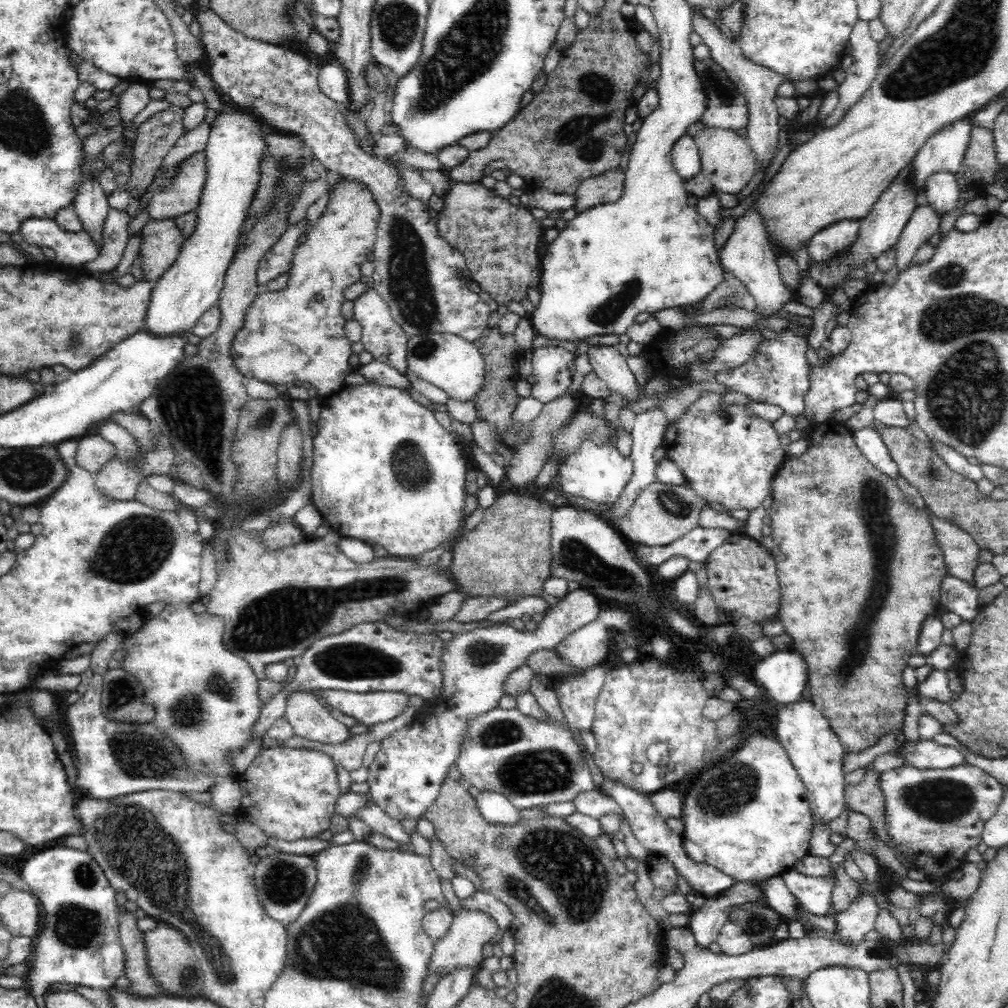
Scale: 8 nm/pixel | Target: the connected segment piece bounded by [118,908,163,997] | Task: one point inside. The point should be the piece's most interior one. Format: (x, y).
(141, 983)

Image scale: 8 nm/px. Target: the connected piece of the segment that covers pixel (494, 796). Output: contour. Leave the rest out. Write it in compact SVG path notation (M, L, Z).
M481 792L475 800L482 819L492 825L513 826L521 821L522 809L516 808L506 796L499 792Z

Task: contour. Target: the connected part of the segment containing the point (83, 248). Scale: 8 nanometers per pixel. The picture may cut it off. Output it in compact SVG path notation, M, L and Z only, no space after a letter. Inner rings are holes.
M27 219L19 231L28 244L52 248L57 254L55 262L64 269L81 268L101 253L98 242L93 241L86 229L68 232L60 229L52 219Z

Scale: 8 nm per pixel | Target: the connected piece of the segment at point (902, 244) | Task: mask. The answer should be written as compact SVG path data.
M918 205L895 244L896 270L905 271L916 251L928 238L938 233L941 216L928 205Z

